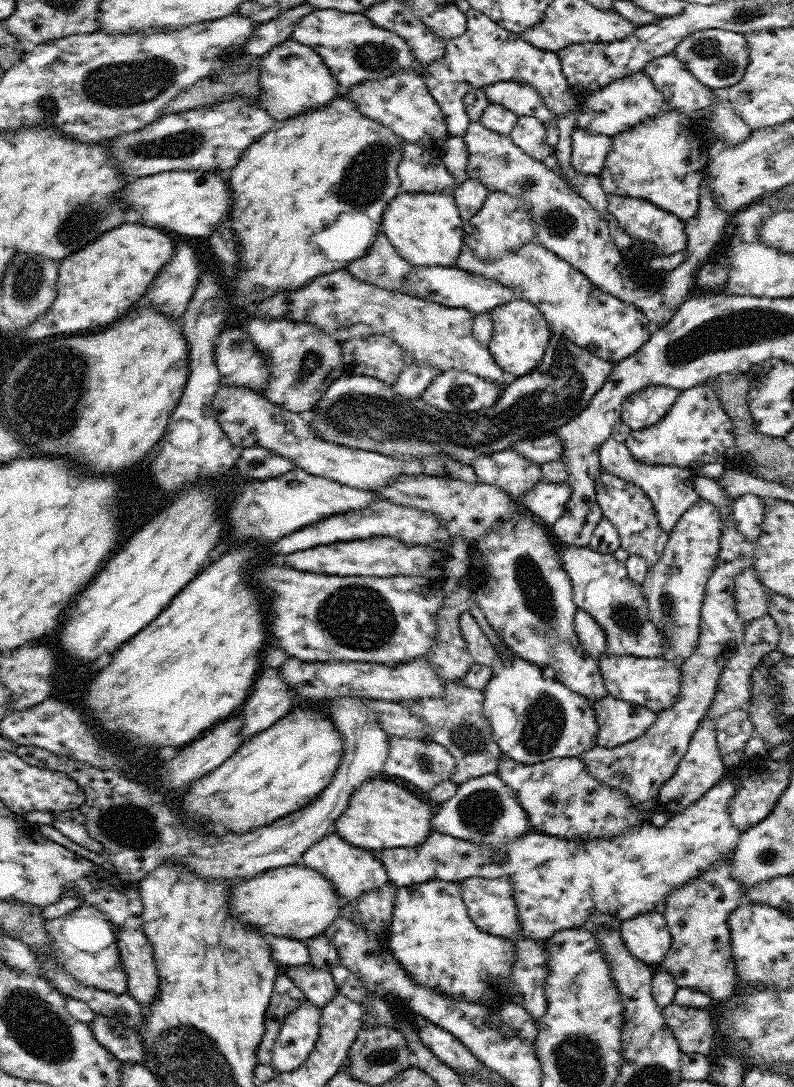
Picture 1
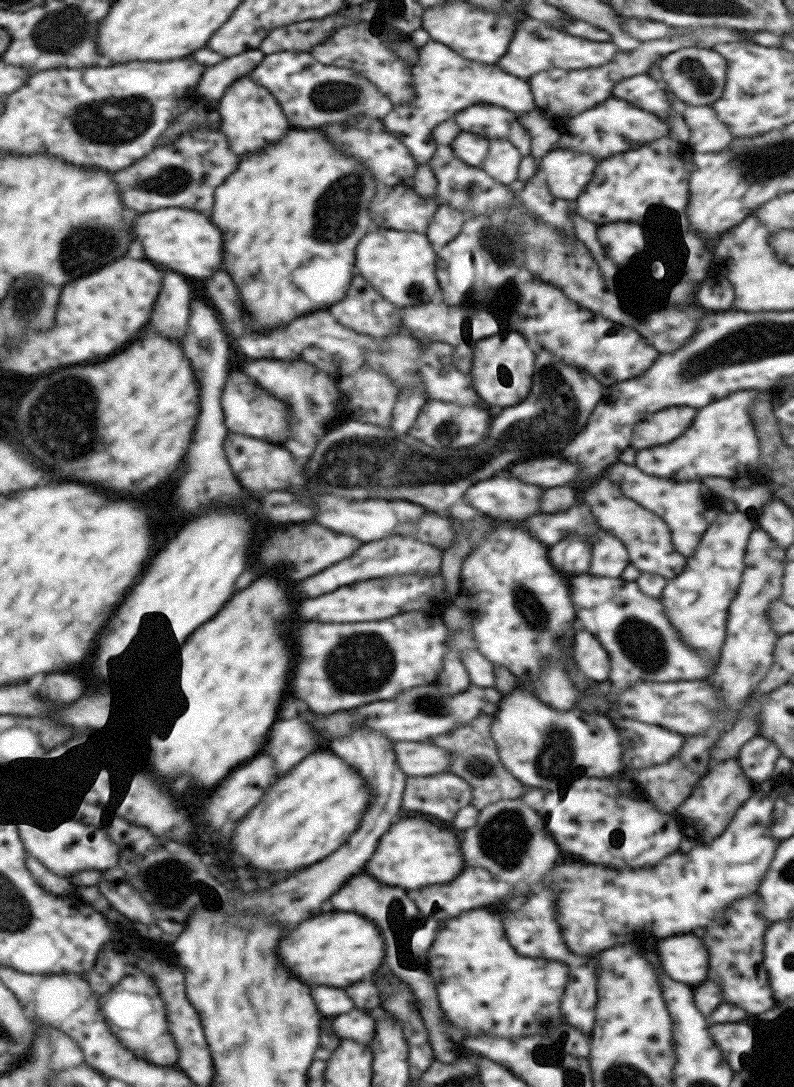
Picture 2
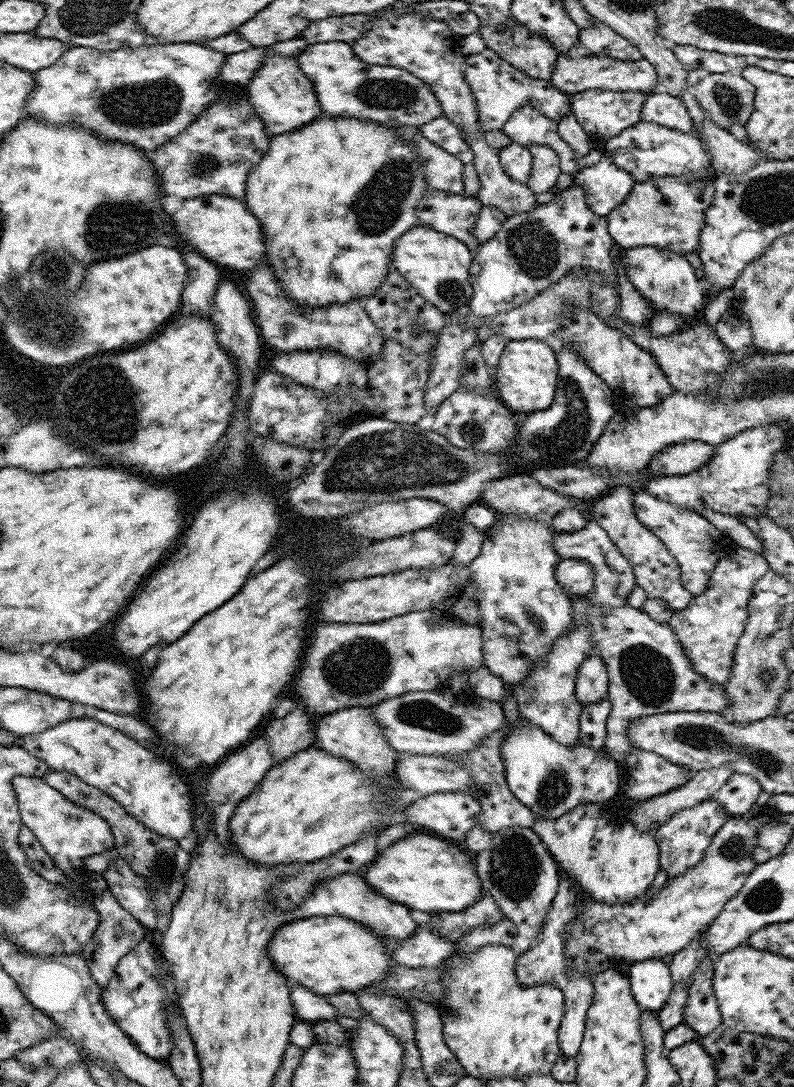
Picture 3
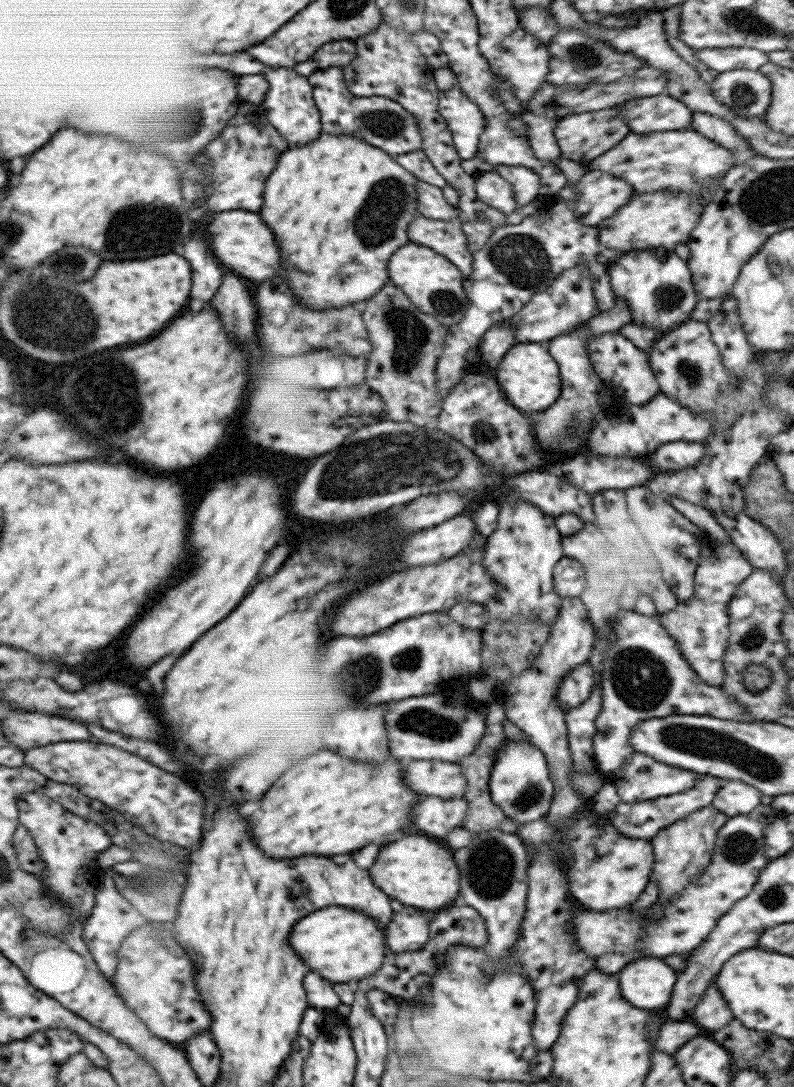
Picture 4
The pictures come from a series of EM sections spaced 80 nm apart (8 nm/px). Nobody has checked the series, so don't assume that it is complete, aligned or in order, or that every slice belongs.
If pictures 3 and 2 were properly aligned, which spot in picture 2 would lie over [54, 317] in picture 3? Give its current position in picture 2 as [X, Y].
[30, 331]

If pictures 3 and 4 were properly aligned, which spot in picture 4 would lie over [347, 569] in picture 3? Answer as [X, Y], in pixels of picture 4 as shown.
[344, 579]

